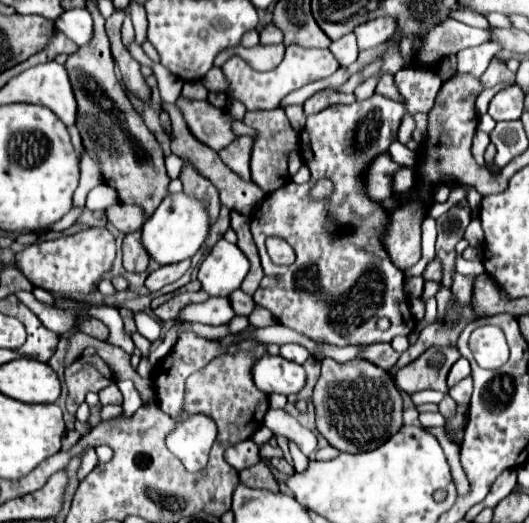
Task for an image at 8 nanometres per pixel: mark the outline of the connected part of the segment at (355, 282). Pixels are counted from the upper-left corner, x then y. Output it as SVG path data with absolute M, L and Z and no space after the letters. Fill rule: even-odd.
M409 67L396 73L394 83L404 95L404 101L392 101L382 95L372 95L366 101L356 101L352 105L332 105L324 109L324 113L308 117L306 127L300 133L300 155L310 169L310 181L304 185L284 185L274 193L268 193L252 215L252 235L264 267L264 279L254 293L254 301L256 305L268 309L278 319L278 323L298 331L316 345L346 347L358 343L390 343L396 335L408 335L416 327L416 319L410 313L410 299L404 293L404 273L392 263L382 241L390 225L390 211L382 205L382 201L376 201L368 195L366 171L372 161L378 155L386 153L390 143L396 141L398 127L406 113L430 113L430 109L434 107L434 99L442 87L442 79L430 69ZM322 177L334 181L334 193L326 201L312 201L308 197L308 191ZM268 235L278 235L294 247L294 265L280 267L270 261L264 247ZM378 317L390 319L392 325L388 331L376 329Z

